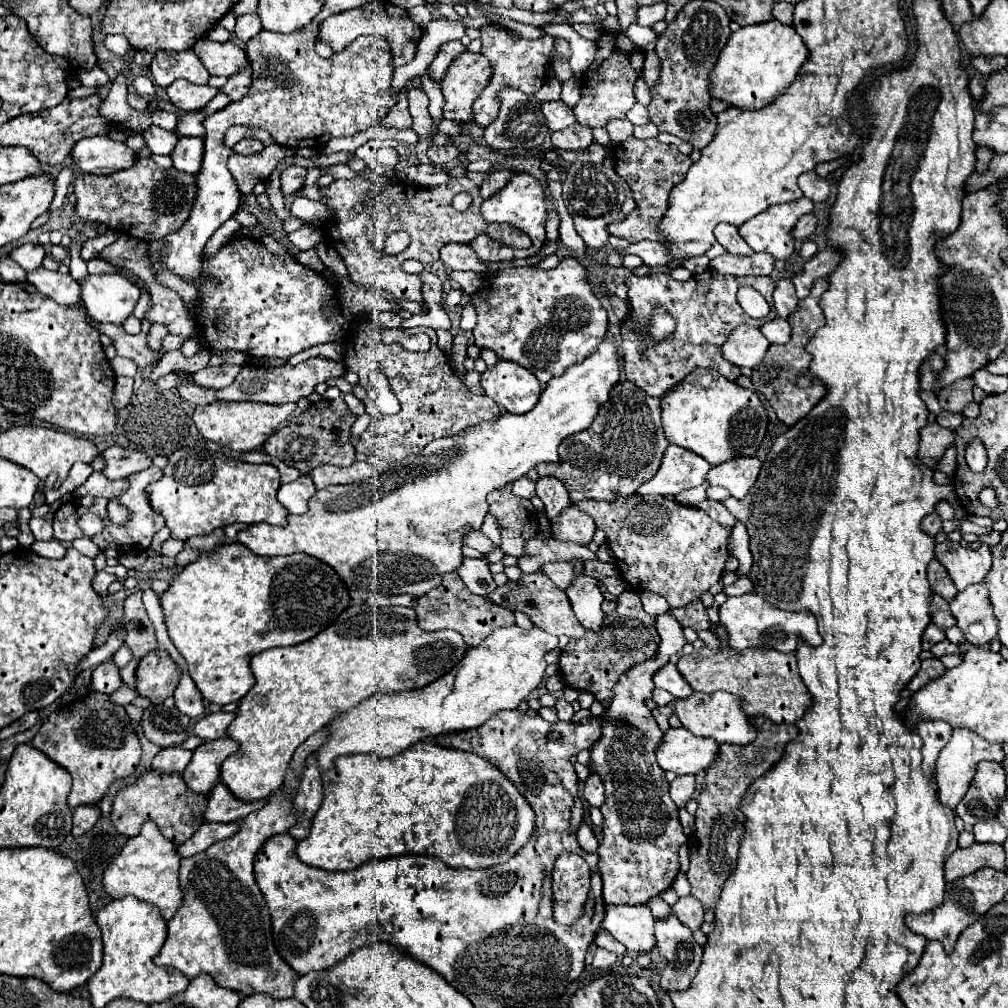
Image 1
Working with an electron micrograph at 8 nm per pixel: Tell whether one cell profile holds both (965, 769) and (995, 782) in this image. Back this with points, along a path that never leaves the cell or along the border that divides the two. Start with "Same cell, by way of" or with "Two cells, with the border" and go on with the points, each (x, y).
Two cells, with the border (955, 808), (963, 799), (964, 794), (967, 794), (971, 781), (975, 778), (977, 765), (981, 761), (991, 760), (1001, 763)

